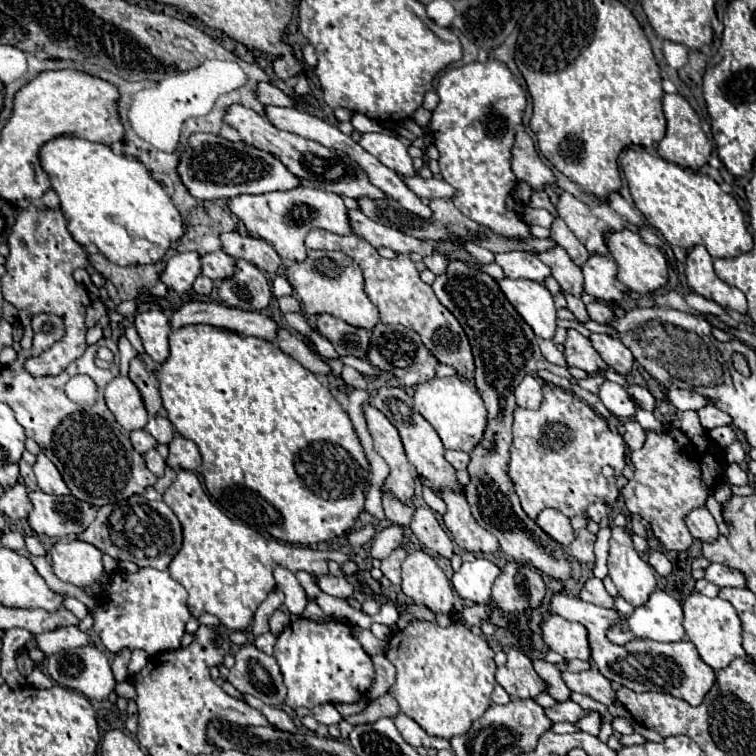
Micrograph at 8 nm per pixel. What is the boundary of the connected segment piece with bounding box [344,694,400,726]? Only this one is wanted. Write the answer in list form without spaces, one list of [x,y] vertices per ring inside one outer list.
[[[384,694],[384,696],[376,698],[376,700],[370,700],[368,706],[366,706],[360,714],[346,716],[344,720],[350,722],[352,726],[358,726],[358,724],[372,724],[374,720],[380,720],[380,718],[394,718],[398,712],[400,712],[398,702],[396,702],[390,694]]]

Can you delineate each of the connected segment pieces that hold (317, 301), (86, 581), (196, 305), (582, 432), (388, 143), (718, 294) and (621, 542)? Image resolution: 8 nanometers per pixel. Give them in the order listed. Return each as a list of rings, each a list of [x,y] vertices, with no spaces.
[[[308,250],[304,262],[292,262],[286,270],[286,278],[296,290],[304,314],[330,314],[346,324],[372,330],[378,324],[378,308],[364,292],[364,278],[360,266],[344,252]]]
[[[76,538],[58,540],[50,548],[54,574],[68,584],[86,588],[98,582],[104,574],[102,552],[92,544],[86,544]]]
[[[186,302],[172,314],[172,328],[182,328],[188,324],[208,324],[224,330],[232,330],[246,336],[264,338],[276,342],[278,322],[262,312],[250,312],[240,308],[230,308],[216,302]]]
[[[544,384],[542,408],[516,408],[512,432],[514,442],[510,446],[508,474],[522,510],[532,520],[536,520],[544,508],[556,508],[566,516],[578,516],[594,502],[616,504],[616,478],[626,464],[624,440],[580,398],[562,388]]]
[[[362,134],[360,146],[378,158],[384,166],[392,168],[400,176],[416,176],[418,172],[412,166],[412,158],[404,142],[390,134]]]
[[[698,244],[688,252],[686,258],[686,280],[688,286],[704,296],[710,298],[714,302],[718,302],[722,308],[730,308],[730,310],[738,310],[740,314],[746,314],[748,306],[746,306],[746,296],[742,290],[722,282],[712,268],[712,256],[708,254],[708,250]]]
[[[624,528],[612,530],[608,576],[612,578],[620,596],[634,608],[644,606],[656,588],[654,568],[638,556],[632,546],[630,532]]]

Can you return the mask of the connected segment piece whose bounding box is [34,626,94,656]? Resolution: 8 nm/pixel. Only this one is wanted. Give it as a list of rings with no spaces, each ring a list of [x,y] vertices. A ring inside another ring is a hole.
[[[64,626],[64,628],[52,630],[52,632],[44,632],[44,634],[34,636],[34,640],[42,648],[42,652],[46,652],[48,656],[54,652],[70,650],[70,648],[78,648],[78,646],[94,646],[90,636],[82,630],[78,630],[76,626]]]

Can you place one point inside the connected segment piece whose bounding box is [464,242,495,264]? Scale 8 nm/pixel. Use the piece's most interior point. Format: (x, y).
(483, 256)

